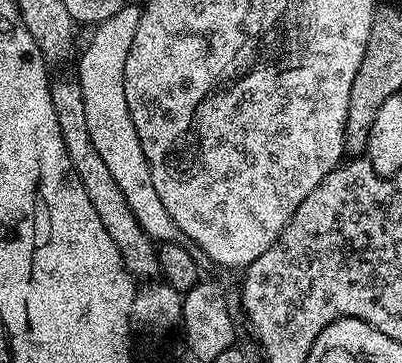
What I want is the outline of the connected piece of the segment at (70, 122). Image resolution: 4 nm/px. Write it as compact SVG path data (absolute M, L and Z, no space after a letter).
M66 77L60 78L59 81L57 78L51 80L50 94L52 95L52 107L56 111L56 123L60 123L60 135L64 135L64 147L68 147L68 159L72 159L72 167L76 171L76 175L80 175L80 183L84 183L84 191L88 191L88 199L92 199L92 207L96 207L96 215L100 215L100 223L104 223L108 235L112 235L112 243L116 243L116 247L120 251L120 259L124 259L124 267L135 279L157 278L160 273L158 267L159 246L145 233L136 217L132 215L132 209L128 207L128 201L124 199L124 193L120 191L116 179L112 179L112 173L105 166L104 159L100 159L100 153L92 144L92 135L88 135L88 114L84 112L82 86L78 84L77 80L71 78L70 81Z

